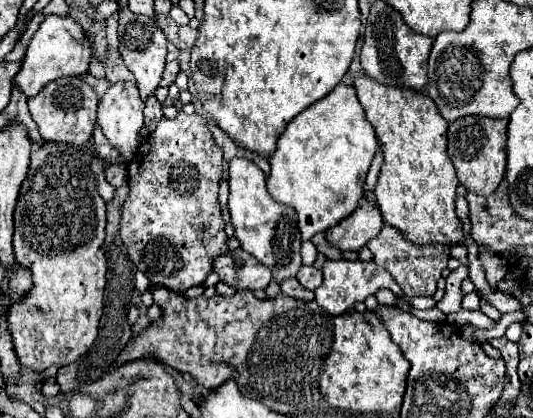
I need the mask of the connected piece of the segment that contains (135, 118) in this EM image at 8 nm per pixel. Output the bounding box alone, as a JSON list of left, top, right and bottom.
[98,81,144,163]

